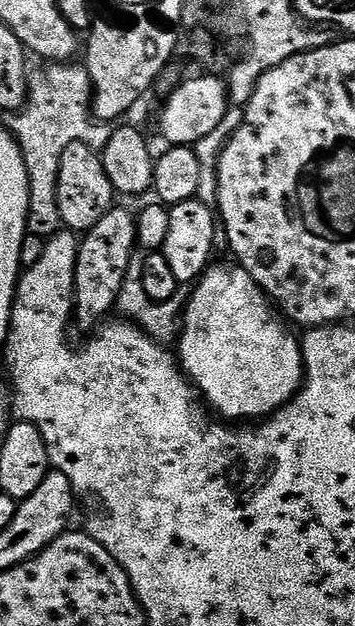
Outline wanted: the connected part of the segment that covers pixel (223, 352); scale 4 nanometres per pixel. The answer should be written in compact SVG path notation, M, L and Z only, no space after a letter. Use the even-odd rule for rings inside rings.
M215 263L209 266L192 286L192 293L180 322L175 353L179 358L181 372L189 378L194 390L203 398L204 404L214 414L217 412L221 416L218 418L229 423L257 423L279 412L301 390L305 380L301 341L293 338L288 328L290 329L290 326L282 320L265 292L244 268L236 263Z

